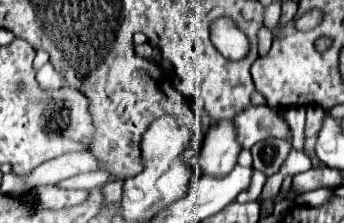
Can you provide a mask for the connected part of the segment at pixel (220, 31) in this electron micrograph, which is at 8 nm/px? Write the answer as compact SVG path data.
M221 17L217 21L213 21L211 25L211 41L213 45L219 49L219 53L227 59L243 59L249 51L249 41L247 37L237 29L237 25L227 19Z

